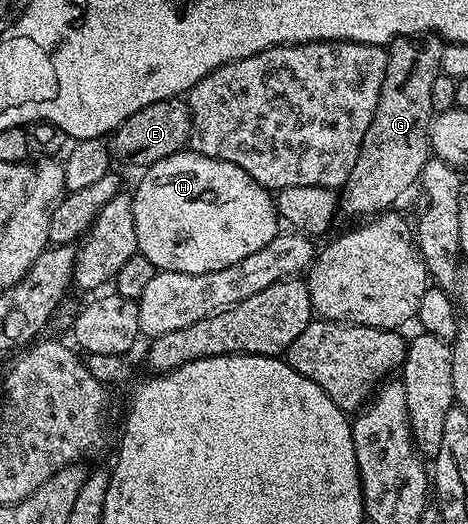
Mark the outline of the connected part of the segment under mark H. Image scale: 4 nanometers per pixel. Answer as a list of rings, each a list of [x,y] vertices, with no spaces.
[[[188,149],[175,153],[158,163],[152,163],[144,168],[141,180],[137,188],[131,191],[133,197],[133,212],[135,213],[135,237],[137,238],[137,250],[151,265],[155,265],[158,271],[174,271],[175,273],[211,273],[215,269],[227,269],[227,265],[235,265],[235,261],[243,261],[243,257],[251,257],[251,253],[259,253],[263,245],[267,245],[279,233],[279,216],[274,196],[263,185],[259,185],[247,172],[231,165],[231,161],[219,161],[211,157],[203,157],[199,153]]]

